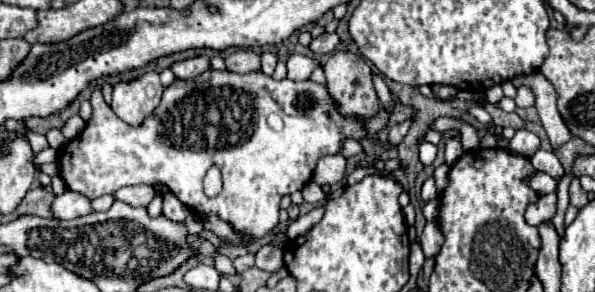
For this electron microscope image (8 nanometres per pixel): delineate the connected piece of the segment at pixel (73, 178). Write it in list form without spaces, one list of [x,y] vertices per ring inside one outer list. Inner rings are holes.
[[[208,68],[192,80],[174,80],[164,90],[162,102],[140,126],[130,126],[120,120],[114,110],[104,102],[102,90],[94,88],[92,118],[86,122],[84,130],[72,138],[66,146],[58,150],[58,170],[66,186],[90,198],[100,198],[104,194],[114,194],[124,186],[136,184],[166,184],[172,194],[198,218],[216,214],[228,222],[234,230],[246,232],[248,236],[262,238],[278,224],[280,198],[302,190],[314,172],[316,162],[322,156],[338,154],[342,136],[352,136],[360,140],[364,136],[362,122],[356,118],[344,118],[334,108],[326,86],[312,80],[292,82],[288,78],[274,80],[262,72],[236,74],[230,70]],[[272,116],[280,116],[280,128],[270,124]],[[210,166],[218,166],[222,172],[224,188],[218,196],[208,198],[204,194],[204,176]]]

